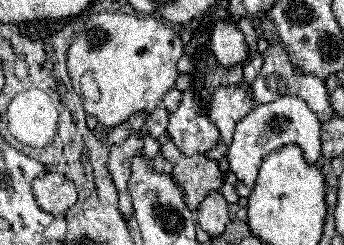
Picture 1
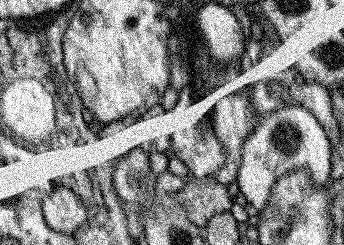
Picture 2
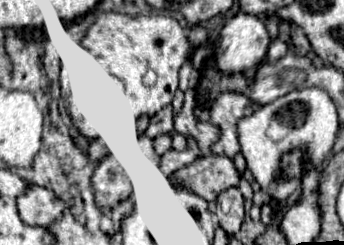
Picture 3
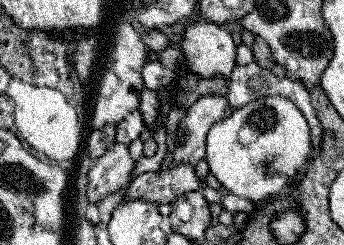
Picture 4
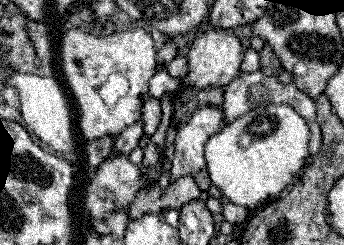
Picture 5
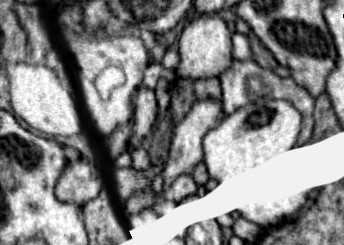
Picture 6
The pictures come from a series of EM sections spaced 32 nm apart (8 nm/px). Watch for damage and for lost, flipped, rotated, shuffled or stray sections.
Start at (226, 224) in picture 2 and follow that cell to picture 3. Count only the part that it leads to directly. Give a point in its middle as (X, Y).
(231, 224)

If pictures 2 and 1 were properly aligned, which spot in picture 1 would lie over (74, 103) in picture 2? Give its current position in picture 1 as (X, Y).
(78, 111)

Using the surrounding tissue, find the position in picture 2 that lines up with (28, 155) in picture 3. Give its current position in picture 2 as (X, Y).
(47, 134)

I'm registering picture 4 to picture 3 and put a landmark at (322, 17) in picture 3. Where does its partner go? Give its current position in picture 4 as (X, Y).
(281, 25)

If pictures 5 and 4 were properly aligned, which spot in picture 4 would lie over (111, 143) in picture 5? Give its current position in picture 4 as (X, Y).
(111, 137)

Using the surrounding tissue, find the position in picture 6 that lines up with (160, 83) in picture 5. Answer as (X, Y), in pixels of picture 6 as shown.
(155, 74)

